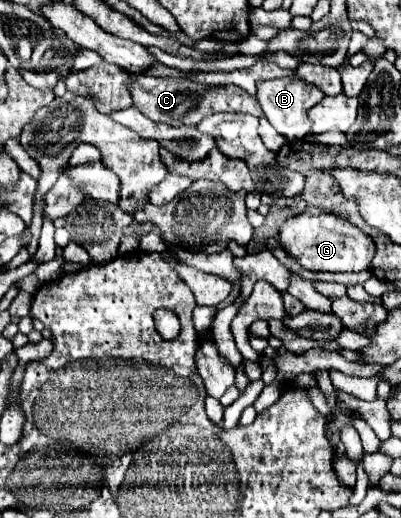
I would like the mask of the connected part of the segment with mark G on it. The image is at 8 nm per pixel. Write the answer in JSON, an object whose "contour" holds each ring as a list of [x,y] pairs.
{"contour":[[[301,213],[287,219],[279,231],[279,245],[285,249],[289,257],[293,257],[297,263],[301,263],[301,267],[309,271],[333,271],[333,273],[365,271],[371,267],[371,259],[375,253],[371,237],[367,237],[349,221],[329,213],[319,215]]]}

